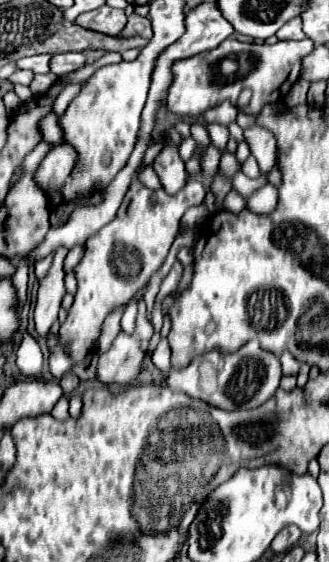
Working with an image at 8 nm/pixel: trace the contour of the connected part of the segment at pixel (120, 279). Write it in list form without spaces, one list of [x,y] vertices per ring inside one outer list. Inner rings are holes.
[[[133,180],[117,216],[85,242],[85,254],[75,266],[79,290],[67,312],[67,320],[59,330],[59,336],[71,344],[71,358],[75,362],[83,360],[95,348],[99,328],[107,314],[115,306],[127,304],[141,288],[145,288],[149,278],[165,262],[185,210],[201,204],[205,198],[205,194],[185,192],[187,190],[183,188],[179,194],[169,196],[165,190],[151,190],[143,182]]]

